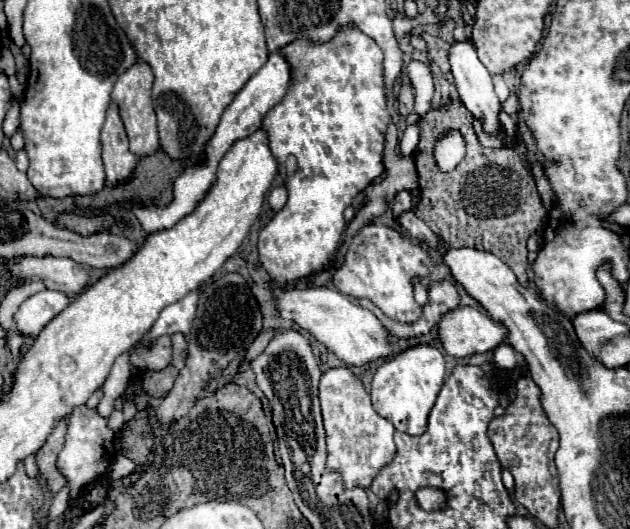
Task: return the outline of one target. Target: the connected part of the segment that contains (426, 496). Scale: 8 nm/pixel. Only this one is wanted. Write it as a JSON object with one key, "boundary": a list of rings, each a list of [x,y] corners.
{"boundary":[[[422,488],[416,494],[416,500],[422,508],[440,508],[440,504],[444,504],[444,496],[440,496],[440,492],[432,492],[432,488]]]}

